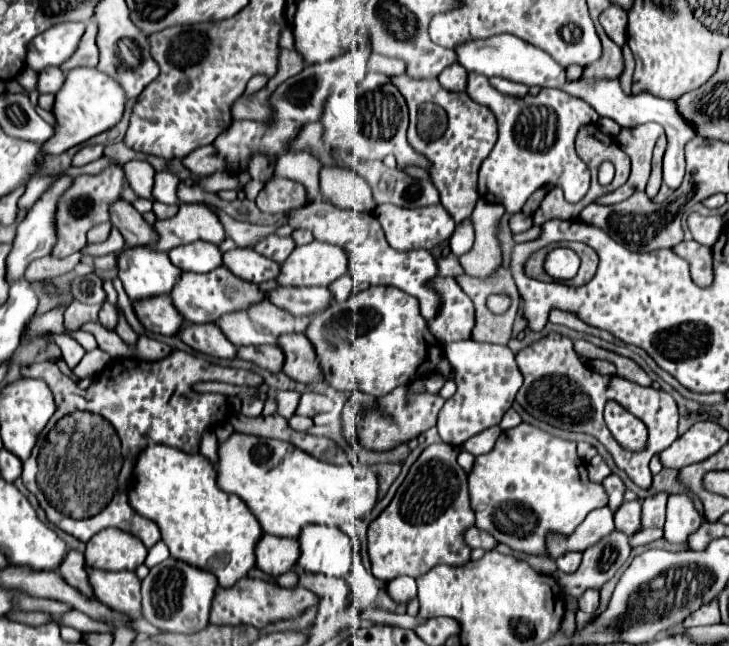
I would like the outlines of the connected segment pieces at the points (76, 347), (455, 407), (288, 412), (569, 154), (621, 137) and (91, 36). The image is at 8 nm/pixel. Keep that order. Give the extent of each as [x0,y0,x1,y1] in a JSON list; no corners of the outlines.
[[48,334,86,368],[438,340,522,446],[268,390,300,420],[466,74,600,214],[595,124,664,204],[60,22,100,72]]

